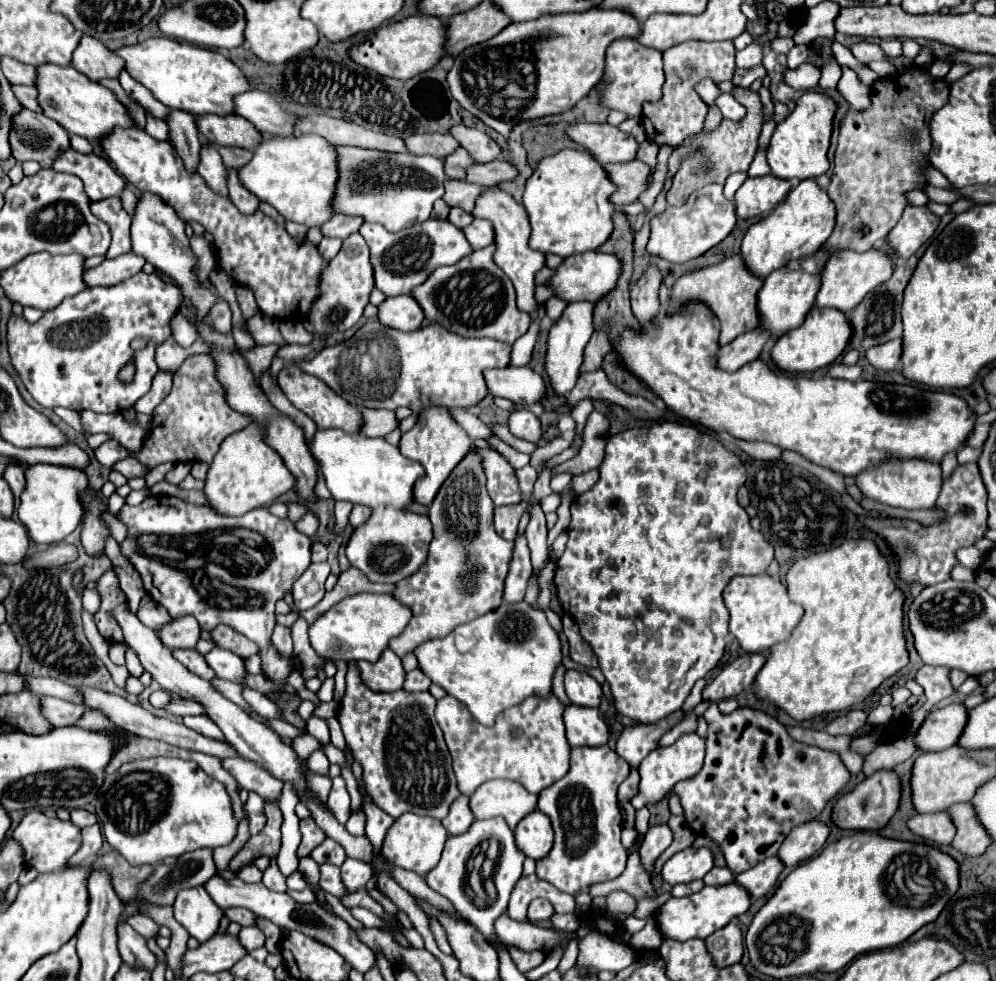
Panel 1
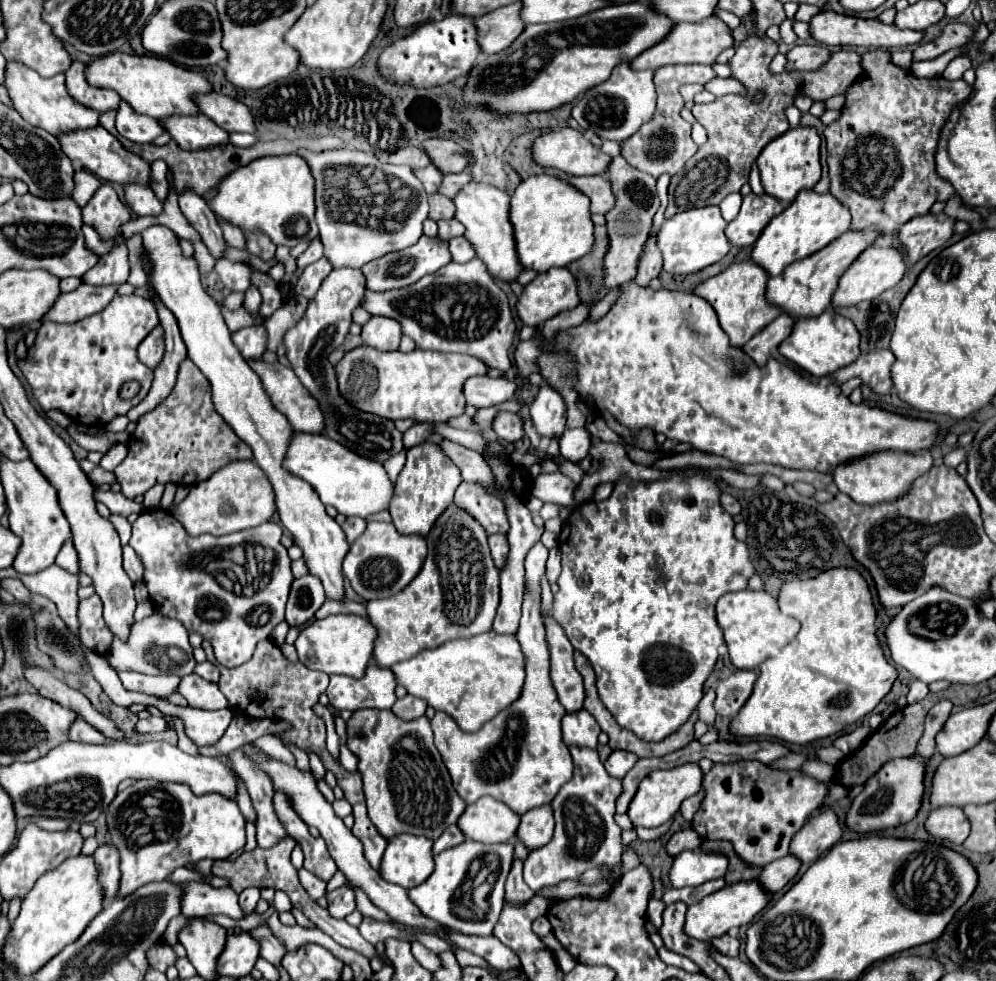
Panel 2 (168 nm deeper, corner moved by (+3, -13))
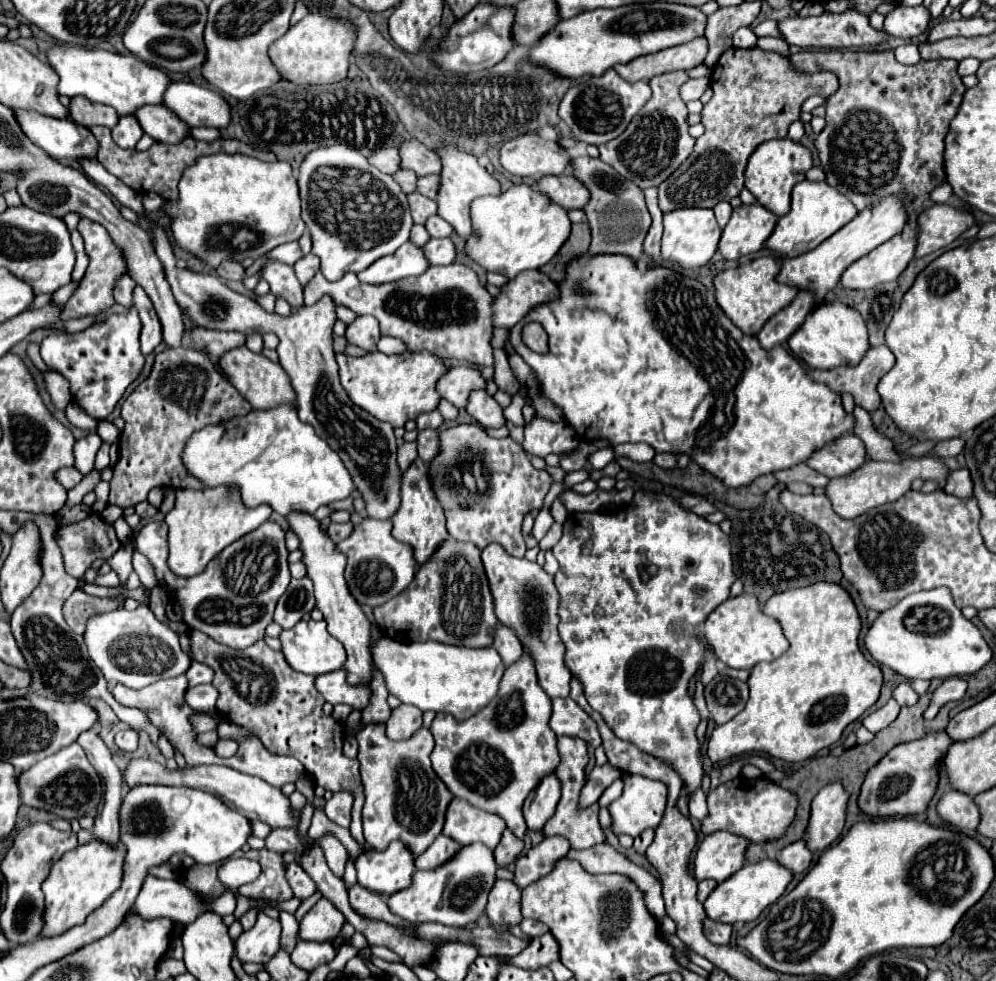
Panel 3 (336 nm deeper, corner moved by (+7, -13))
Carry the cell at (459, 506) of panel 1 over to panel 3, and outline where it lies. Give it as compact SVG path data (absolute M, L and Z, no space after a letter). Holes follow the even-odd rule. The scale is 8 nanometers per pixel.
M444 539L436 553L420 565L414 581L396 597L374 609L374 619L384 637L400 643L440 641L462 647L488 647L496 625L494 597L488 587L480 549L470 541Z

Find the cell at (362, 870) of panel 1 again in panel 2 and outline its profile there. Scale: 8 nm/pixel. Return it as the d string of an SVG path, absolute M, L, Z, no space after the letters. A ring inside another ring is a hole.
M342 885L340 889L328 893L328 913L336 919L344 919L346 915L350 915L356 909L356 901L354 901L354 891L346 885Z

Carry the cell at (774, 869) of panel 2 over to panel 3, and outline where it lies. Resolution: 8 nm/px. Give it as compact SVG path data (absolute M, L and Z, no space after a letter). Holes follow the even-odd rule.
M802 839L802 841L796 841L796 843L788 845L788 847L784 847L784 849L780 851L780 855L778 855L780 865L786 867L786 869L792 871L792 873L802 873L802 871L806 871L806 869L810 867L812 859L814 859L814 855L808 853L808 849L806 849L806 845L804 845L804 839Z

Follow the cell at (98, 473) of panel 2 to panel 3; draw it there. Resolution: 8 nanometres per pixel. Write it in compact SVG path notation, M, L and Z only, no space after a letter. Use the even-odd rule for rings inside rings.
M60 469L58 473L56 473L56 479L66 487L66 489L72 489L74 485L78 485L80 481L82 481L82 473L78 471L78 469Z

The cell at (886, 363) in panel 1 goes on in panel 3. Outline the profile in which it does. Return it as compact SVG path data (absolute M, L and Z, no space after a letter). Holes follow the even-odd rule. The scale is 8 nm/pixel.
M880 345L870 347L858 365L842 365L830 371L812 371L812 379L828 385L832 391L852 393L856 405L864 407L866 411L874 411L882 405L882 399L876 391L878 381L894 367L894 363L896 359L892 351L886 345Z

